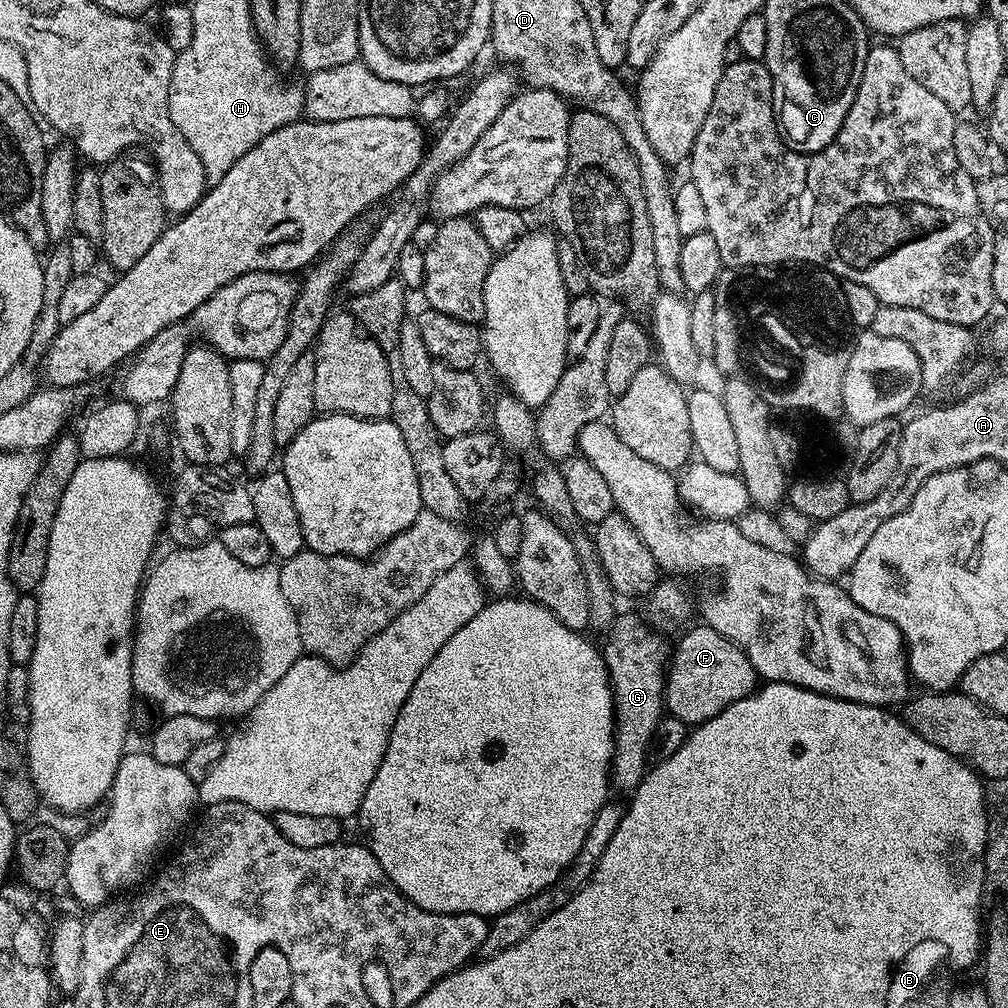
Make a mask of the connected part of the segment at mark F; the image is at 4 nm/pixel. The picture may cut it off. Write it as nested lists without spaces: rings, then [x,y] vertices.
[[[701,626],[692,628],[676,644],[676,653],[671,653],[670,663],[666,668],[664,682],[664,702],[667,711],[674,718],[678,718],[684,724],[695,726],[705,724],[710,718],[722,714],[726,706],[738,702],[742,698],[751,696],[758,687],[758,677],[754,666],[750,666],[750,658],[734,642],[730,642],[718,630]]]

